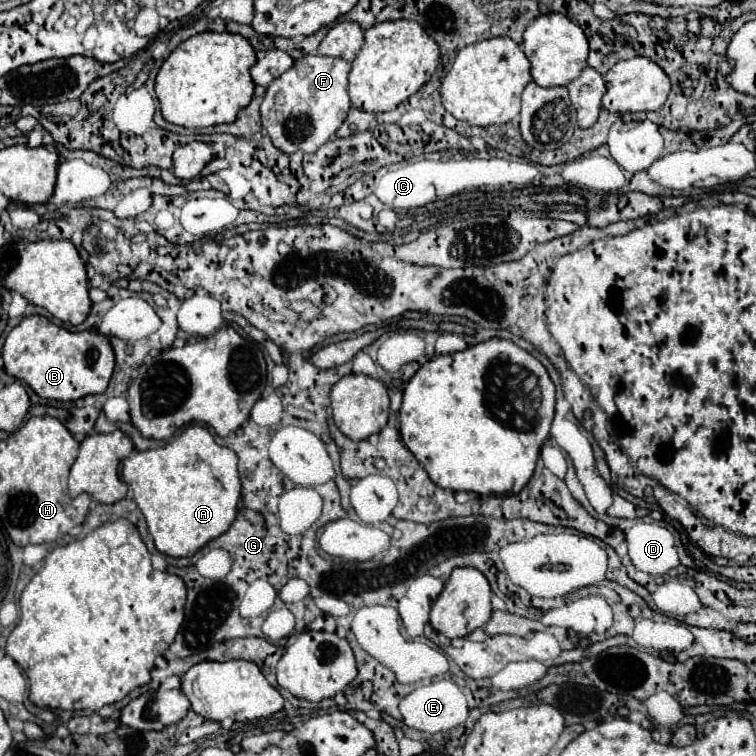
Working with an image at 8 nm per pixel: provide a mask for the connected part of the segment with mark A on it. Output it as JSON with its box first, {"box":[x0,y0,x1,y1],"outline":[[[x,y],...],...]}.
{"box":[122,424,240,557],"outline":[[[190,424],[164,446],[132,452],[122,460],[122,478],[132,488],[156,549],[170,557],[190,557],[208,540],[224,534],[236,518],[240,502],[238,456],[214,442],[200,424]]]}

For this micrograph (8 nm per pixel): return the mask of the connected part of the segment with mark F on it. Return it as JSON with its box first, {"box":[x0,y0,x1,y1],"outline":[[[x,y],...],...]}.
{"box":[260,52,352,152],"outline":[[[310,52],[294,62],[294,66],[278,76],[266,90],[260,106],[262,128],[282,152],[316,152],[346,120],[352,106],[348,98],[350,64],[344,58],[320,56]]]}

